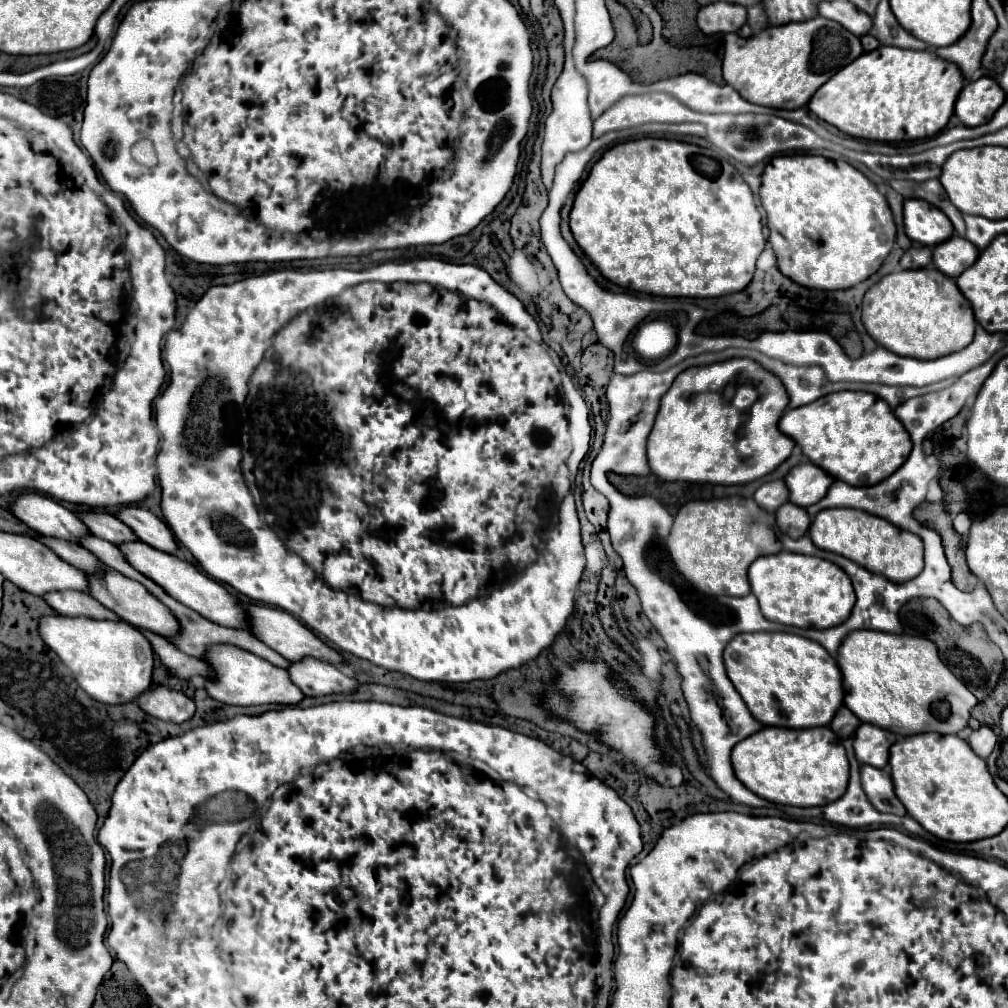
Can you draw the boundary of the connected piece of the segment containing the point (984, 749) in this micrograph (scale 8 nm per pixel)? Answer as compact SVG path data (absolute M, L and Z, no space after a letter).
M982 725L980 729L976 729L976 731L970 735L968 745L972 747L972 751L974 751L978 757L986 759L988 753L992 753L992 749L994 749L994 745L996 745L996 735L994 735L994 731L992 731L990 727Z

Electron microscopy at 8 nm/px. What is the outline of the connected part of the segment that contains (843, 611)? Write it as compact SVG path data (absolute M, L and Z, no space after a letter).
M780 551L776 555L758 557L748 569L752 593L758 597L764 617L782 625L830 629L842 625L856 601L852 581L832 561L820 557L808 557L800 553Z

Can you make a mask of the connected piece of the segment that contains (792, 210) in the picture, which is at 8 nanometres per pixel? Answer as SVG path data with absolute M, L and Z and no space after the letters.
M816 155L774 157L762 173L760 201L768 215L768 241L776 251L778 269L804 287L824 291L848 289L878 271L896 243L896 225L886 197L870 179L844 161Z

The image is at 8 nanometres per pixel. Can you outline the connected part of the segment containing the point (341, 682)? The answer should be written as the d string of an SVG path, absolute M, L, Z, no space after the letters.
M304 657L290 663L288 675L292 683L304 695L330 695L330 693L348 693L358 685L356 679L338 671L334 665L328 665L314 657Z

